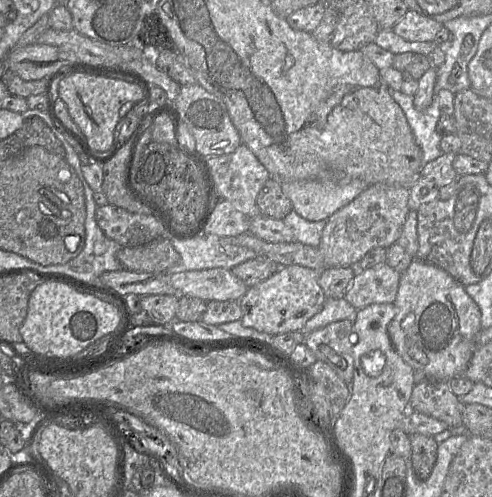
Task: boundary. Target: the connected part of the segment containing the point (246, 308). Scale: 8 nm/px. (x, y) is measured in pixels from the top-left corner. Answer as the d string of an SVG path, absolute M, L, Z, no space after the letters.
M299 265L280 267L266 280L249 287L239 300L243 312L240 321L245 327L266 336L301 331L307 321L322 309L325 300L324 291L319 286L319 271Z

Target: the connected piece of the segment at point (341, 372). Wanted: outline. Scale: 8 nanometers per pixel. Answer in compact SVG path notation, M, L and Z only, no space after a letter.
M339 320L314 330L306 335L305 344L317 360L328 364L345 383L351 385L354 371L351 320Z

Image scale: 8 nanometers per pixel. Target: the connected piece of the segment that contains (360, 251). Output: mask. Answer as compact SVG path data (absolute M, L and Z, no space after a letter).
M376 183L369 185L364 191L362 191L354 200L352 200L347 205L343 206L339 210L337 210L334 214L332 214L328 219L326 226L323 229L321 241L318 246L324 260L324 267L355 267L357 271L357 264L358 262L365 256L367 252L369 252L371 249L377 248L377 247L383 247L388 248L392 244L394 244L399 236L401 235L401 231L403 228L403 225L406 221L407 214L409 212L408 207L408 199L409 199L409 188L401 187L401 186L394 186L394 185L388 185L384 183Z

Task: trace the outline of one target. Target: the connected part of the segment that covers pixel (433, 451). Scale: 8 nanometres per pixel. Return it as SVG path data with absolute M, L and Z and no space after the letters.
M423 434L409 435L411 442L411 461L415 475L426 480L435 465L438 443L433 436Z

